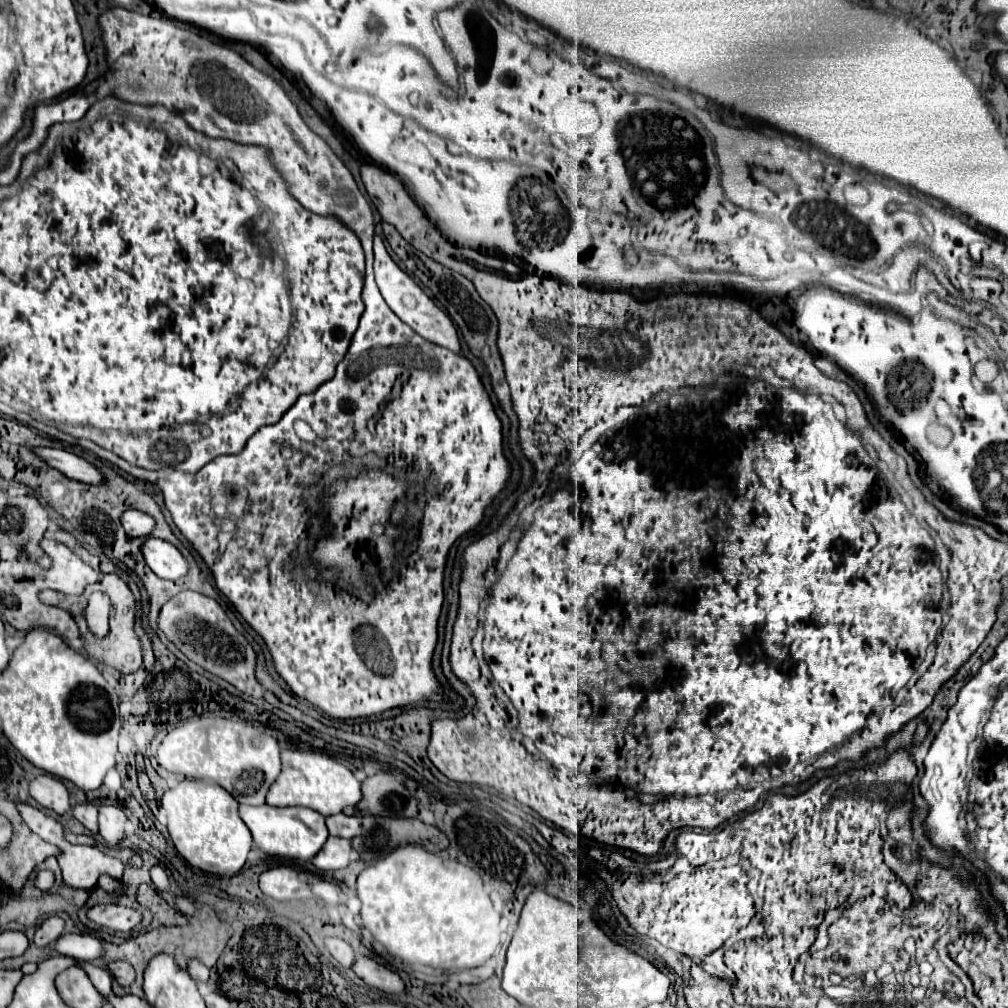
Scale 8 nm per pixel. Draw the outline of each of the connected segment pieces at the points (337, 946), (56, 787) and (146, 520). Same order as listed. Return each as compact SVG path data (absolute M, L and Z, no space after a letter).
M327 939L327 947L329 947L331 955L333 955L343 967L351 967L355 955L353 955L349 943L345 943L345 941L341 941L341 939Z
M39 775L29 783L29 795L43 807L63 815L69 813L69 793L65 785L53 775Z
M135 509L125 511L125 515L121 515L121 523L129 537L149 537L157 525L153 517Z

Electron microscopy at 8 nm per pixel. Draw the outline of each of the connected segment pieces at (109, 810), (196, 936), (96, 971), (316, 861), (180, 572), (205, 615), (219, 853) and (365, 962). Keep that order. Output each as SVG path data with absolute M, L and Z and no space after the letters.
M99 805L99 835L107 841L107 845L117 845L125 835L125 813L113 805Z
M199 905L199 913L197 917L193 917L191 921L187 921L187 925L183 927L161 927L161 929L153 929L153 931L147 931L145 935L137 935L137 937L131 937L127 939L125 943L121 945L115 945L115 947L109 947L109 959L111 961L129 961L137 973L137 979L133 981L133 985L129 987L129 993L137 995L137 997L143 997L143 973L145 973L145 967L147 963L159 955L159 953L169 953L175 957L177 965L181 969L187 971L187 963L189 959L199 959L205 967L213 967L217 963L217 959L221 957L223 949L227 947L227 941L231 939L233 935L233 929L229 923L221 921L217 917L217 913L207 907L207 905Z
M85 963L87 975L93 979L93 985L101 991L101 995L111 995L111 973L93 963Z
M329 837L325 847L313 857L313 865L317 869L345 869L351 861L351 841L349 839L339 839L339 837Z
M149 537L143 545L143 557L151 571L161 579L183 579L189 573L187 557L173 545L155 537Z
M181 591L175 595L169 603L163 605L159 613L159 629L197 665L205 667L213 675L219 675L227 683L235 685L239 691L253 695L253 697L265 697L271 691L265 689L257 677L255 677L255 651L249 645L249 641L233 627L223 607L201 593L195 591Z
M185 779L177 787L165 791L161 805L167 811L167 829L173 845L191 867L215 875L235 875L241 871L247 861L247 853L253 847L253 837L239 817L239 803L221 785Z
M359 955L353 963L353 973L357 977L361 977L369 987L375 987L375 989L381 989L385 993L403 993L405 987L403 987L403 981L397 973L389 971L387 967L383 967L381 963L377 963L375 959L371 957L365 957L365 955Z

